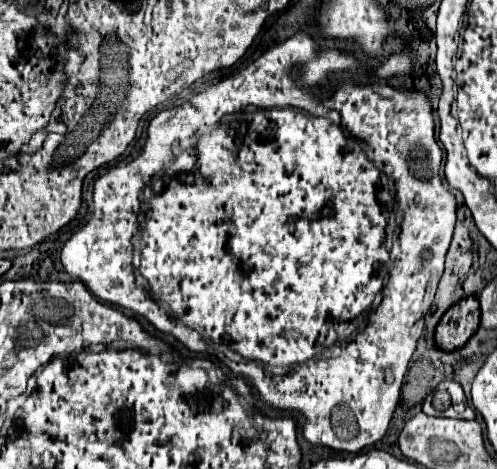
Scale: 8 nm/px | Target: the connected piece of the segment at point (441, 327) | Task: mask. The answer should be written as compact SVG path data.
M477 296L461 298L441 318L435 330L435 340L443 350L457 350L477 332L481 322L481 310Z

